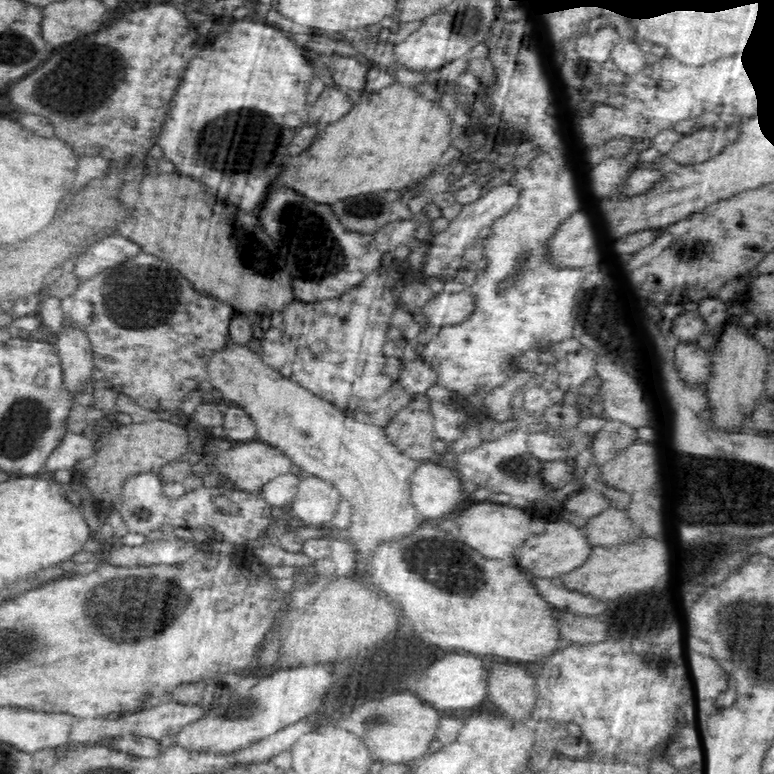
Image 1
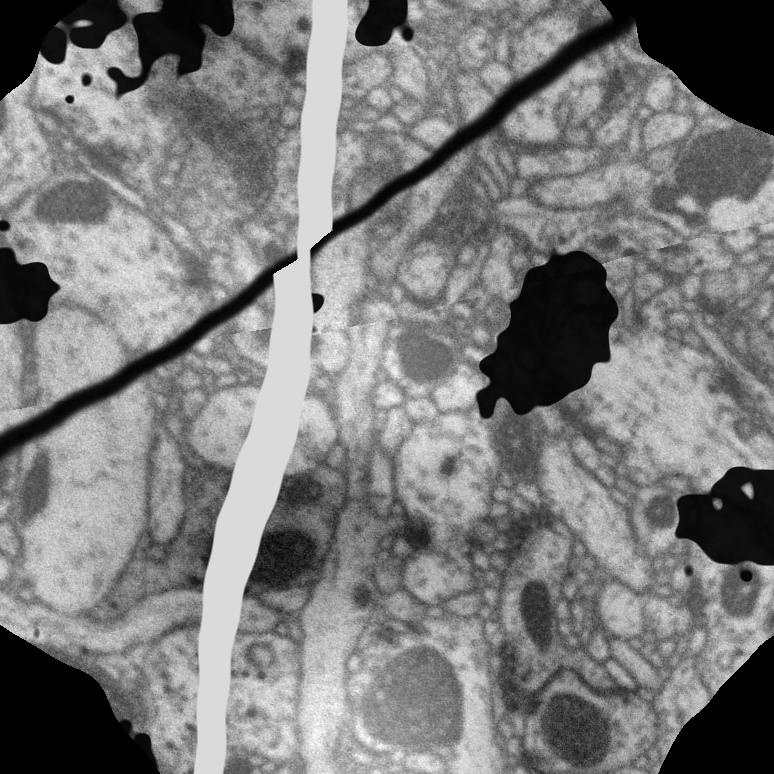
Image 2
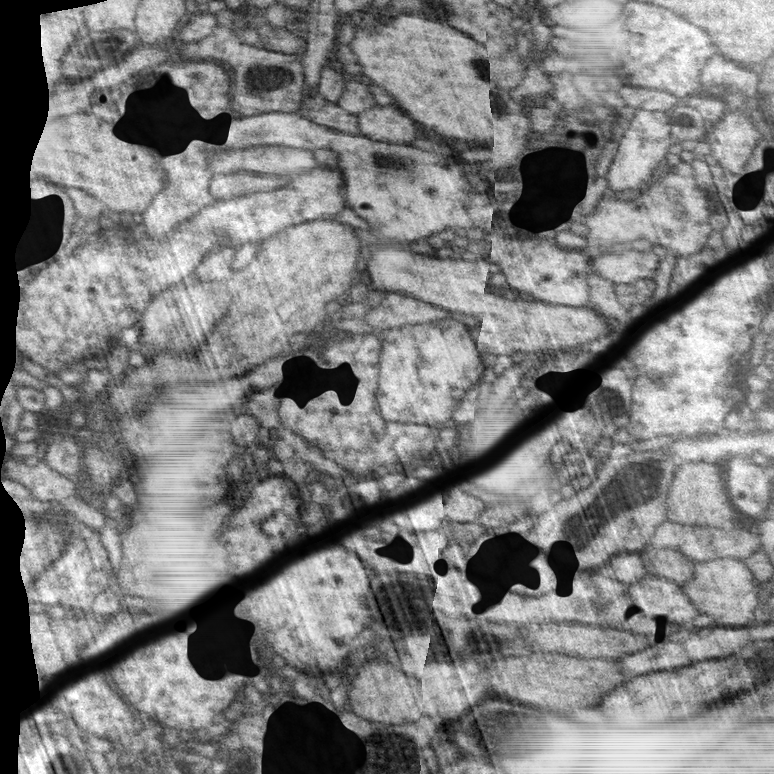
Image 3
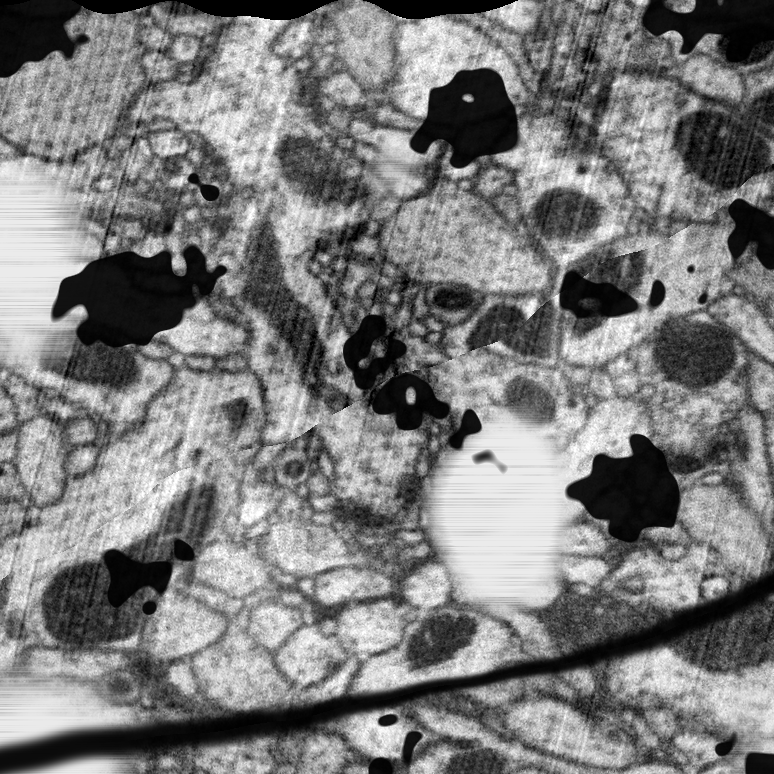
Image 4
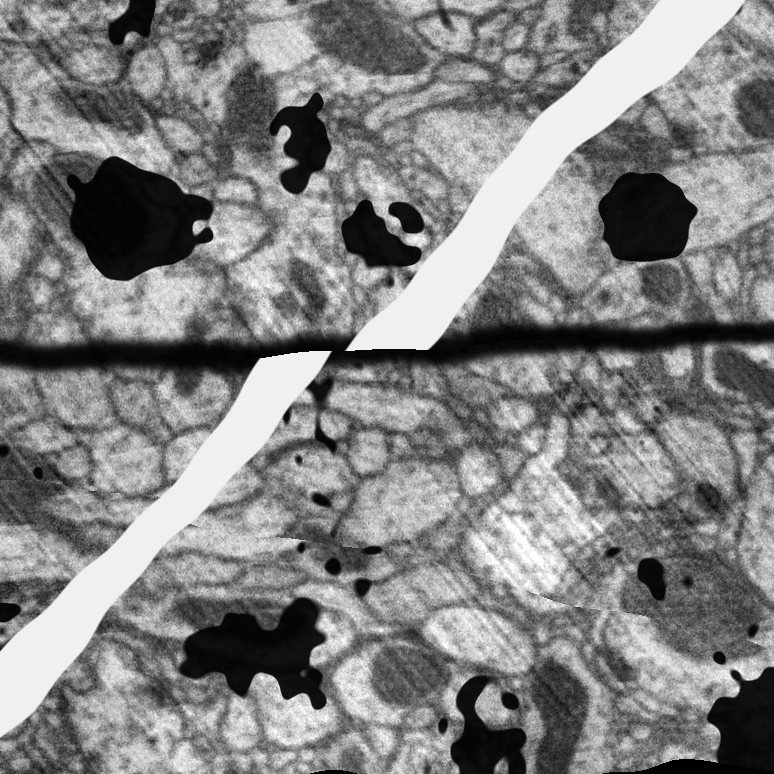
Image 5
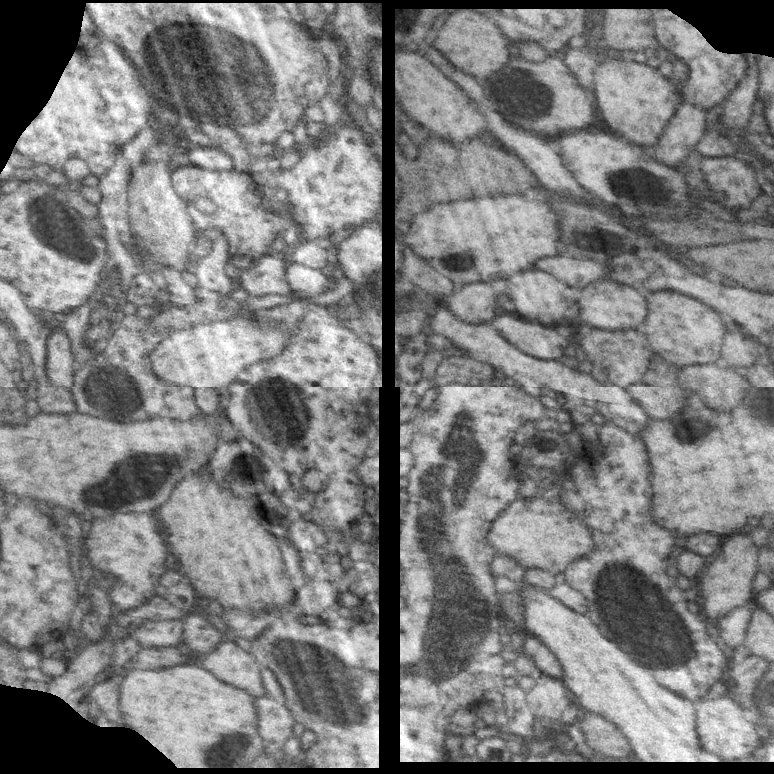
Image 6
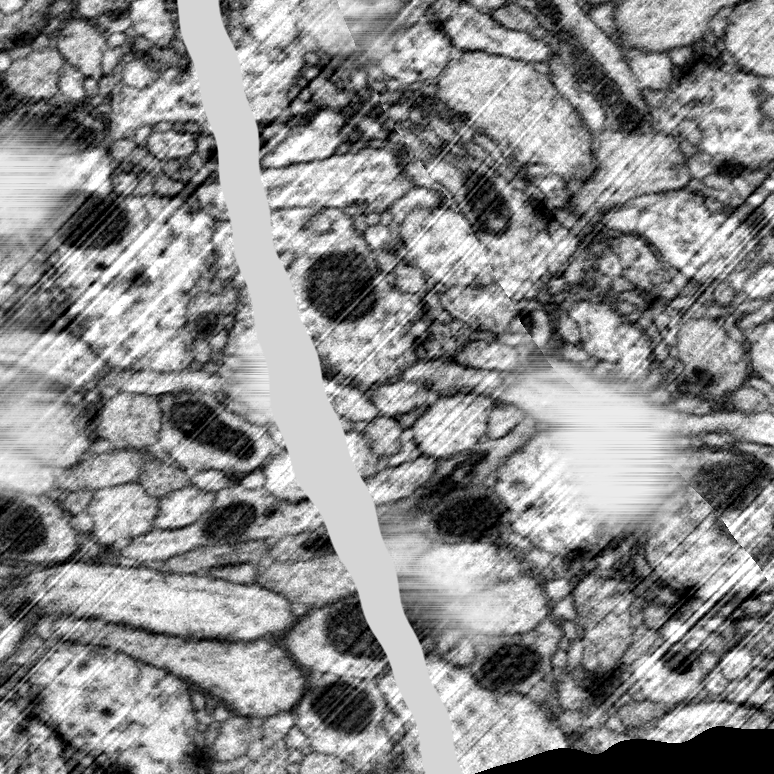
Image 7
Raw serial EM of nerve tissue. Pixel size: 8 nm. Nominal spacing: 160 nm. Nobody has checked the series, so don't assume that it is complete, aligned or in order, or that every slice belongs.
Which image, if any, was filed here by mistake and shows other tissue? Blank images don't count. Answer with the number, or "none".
2

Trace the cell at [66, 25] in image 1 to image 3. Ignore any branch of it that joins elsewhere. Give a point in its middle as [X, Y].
[159, 9]

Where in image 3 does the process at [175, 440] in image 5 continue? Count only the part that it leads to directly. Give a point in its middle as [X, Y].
[654, 597]

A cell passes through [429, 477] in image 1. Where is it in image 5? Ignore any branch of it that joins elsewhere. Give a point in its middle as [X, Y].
[368, 451]

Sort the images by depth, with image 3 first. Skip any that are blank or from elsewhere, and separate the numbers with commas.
3, 7, 5, 6, 4, 1

